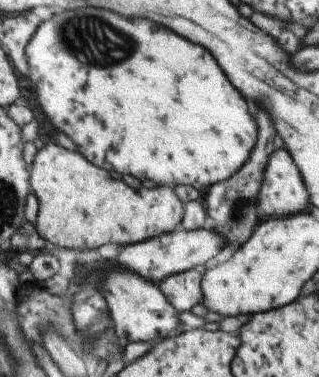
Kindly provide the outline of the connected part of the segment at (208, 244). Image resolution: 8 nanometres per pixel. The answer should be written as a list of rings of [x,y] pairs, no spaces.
[[[210,228],[191,231],[177,229],[158,238],[122,247],[116,263],[159,287],[172,275],[182,274],[199,266],[204,267],[227,245],[229,244]]]

